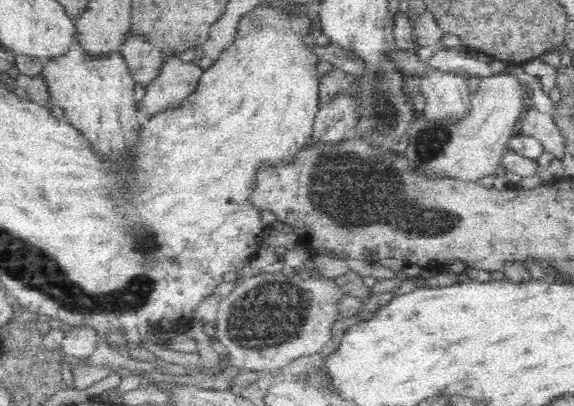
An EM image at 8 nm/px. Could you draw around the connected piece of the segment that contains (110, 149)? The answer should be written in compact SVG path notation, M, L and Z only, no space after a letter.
M75 29L69 51L59 57L47 59L41 74L48 87L49 105L61 107L66 120L79 131L83 131L95 151L105 159L113 160L121 159L129 151L139 135L140 124L133 95L136 81L120 50L91 55L80 46Z

